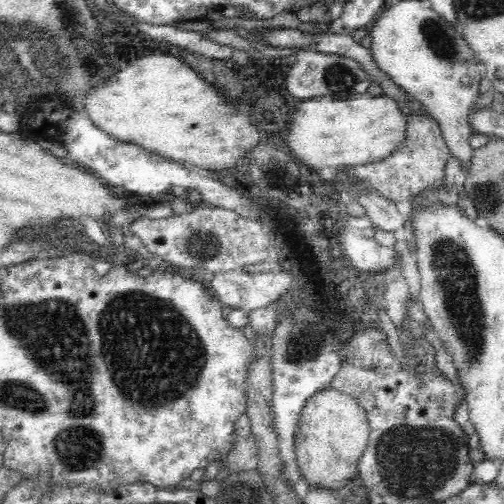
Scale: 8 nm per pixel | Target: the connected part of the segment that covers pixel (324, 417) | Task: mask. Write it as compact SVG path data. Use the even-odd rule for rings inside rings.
M323 387L303 404L295 434L294 452L304 482L318 487L339 487L357 474L357 464L369 440L366 411L357 399L336 387Z

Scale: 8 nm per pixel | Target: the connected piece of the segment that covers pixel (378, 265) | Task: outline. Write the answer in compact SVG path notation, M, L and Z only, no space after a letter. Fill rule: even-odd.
M340 228L337 237L351 264L362 272L384 272L394 262L396 251L379 245L374 238L364 237L362 230Z

